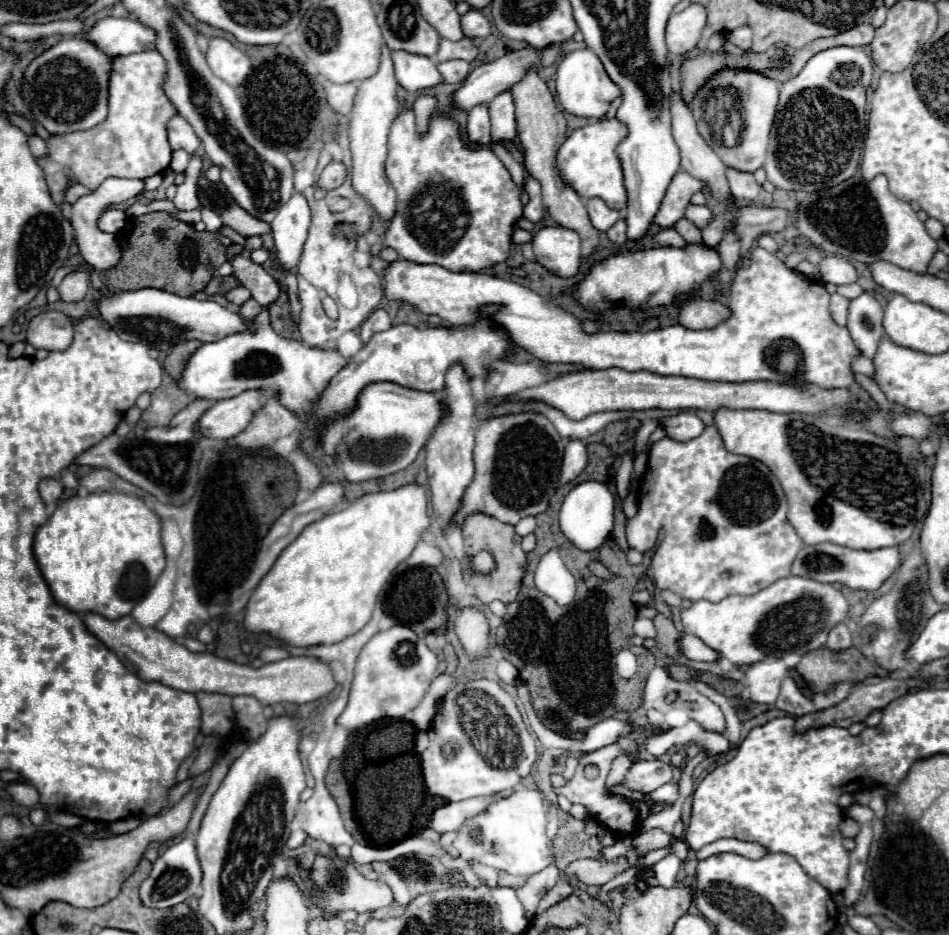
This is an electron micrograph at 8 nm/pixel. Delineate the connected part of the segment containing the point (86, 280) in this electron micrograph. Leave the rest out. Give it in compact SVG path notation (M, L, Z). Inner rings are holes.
M72 271L64 281L58 285L58 293L62 301L82 301L90 289L90 277L84 271Z

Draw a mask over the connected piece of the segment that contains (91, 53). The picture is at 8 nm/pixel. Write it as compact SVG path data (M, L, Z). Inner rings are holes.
M68 37L54 47L46 49L42 55L38 55L24 71L22 85L20 85L20 97L24 99L26 109L32 113L32 117L48 131L48 133L66 133L66 131L84 131L90 127L96 127L106 119L108 115L108 77L110 77L110 63L112 57L102 55L98 47L92 43L86 43L82 37Z

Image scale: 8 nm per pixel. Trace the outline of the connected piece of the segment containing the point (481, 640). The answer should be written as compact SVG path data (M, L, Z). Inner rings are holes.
M478 607L460 609L458 617L454 621L454 627L456 627L456 633L458 633L466 653L472 659L488 655L488 645L490 645L488 623L486 623L484 613Z

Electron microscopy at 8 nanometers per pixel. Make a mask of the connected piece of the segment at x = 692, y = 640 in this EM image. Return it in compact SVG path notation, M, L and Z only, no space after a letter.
M682 633L678 639L678 651L680 655L692 659L692 661L716 661L720 655L716 651L710 651L698 637Z

